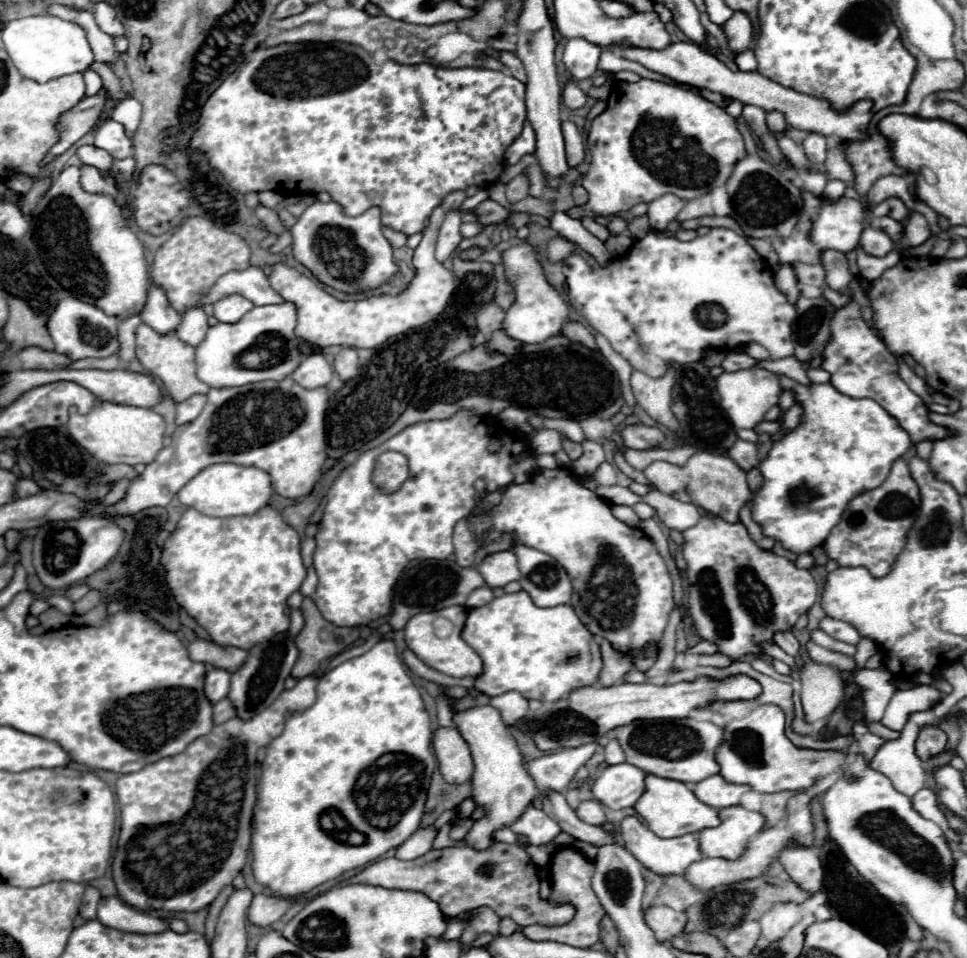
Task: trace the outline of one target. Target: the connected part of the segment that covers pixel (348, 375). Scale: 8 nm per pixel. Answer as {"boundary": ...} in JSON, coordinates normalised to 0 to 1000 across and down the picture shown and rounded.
{"boundary":[[[354,363],[345,374],[345,384],[356,399],[368,395],[368,390],[370,390],[370,367],[368,367],[368,363]]]}

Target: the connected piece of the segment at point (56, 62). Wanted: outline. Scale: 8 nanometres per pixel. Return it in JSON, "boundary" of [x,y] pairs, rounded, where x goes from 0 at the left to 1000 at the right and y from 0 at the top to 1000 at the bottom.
{"boundary":[[[27,17],[10,21],[2,29],[2,44],[21,77],[37,86],[50,86],[66,77],[87,75],[97,63],[89,33],[81,25],[56,17]]]}

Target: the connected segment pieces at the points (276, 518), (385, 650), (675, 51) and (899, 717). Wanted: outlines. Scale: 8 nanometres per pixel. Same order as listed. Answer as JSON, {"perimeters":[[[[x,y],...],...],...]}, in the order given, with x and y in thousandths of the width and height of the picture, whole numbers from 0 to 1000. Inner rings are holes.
{"perimeters":[[[[281,528],[267,532],[261,539],[221,541],[194,530],[180,557],[172,564],[168,576],[168,589],[172,593],[172,608],[186,633],[213,656],[217,666],[230,674],[244,674],[259,678],[263,672],[279,668],[283,662],[298,658],[296,626],[304,620],[316,603],[316,593],[310,580],[308,555],[292,543],[292,537]]],[[[393,668],[389,674],[385,674],[374,685],[368,685],[368,687],[354,691],[352,695],[341,699],[337,706],[333,706],[329,712],[329,718],[327,718],[327,733],[321,739],[316,739],[312,743],[304,743],[302,747],[298,747],[294,764],[275,779],[275,791],[271,795],[271,808],[269,808],[269,816],[267,816],[267,825],[265,825],[265,841],[263,841],[263,850],[261,850],[261,856],[263,856],[263,868],[261,868],[261,912],[263,912],[263,919],[267,923],[279,927],[281,933],[304,939],[304,937],[310,937],[312,933],[321,931],[323,927],[354,914],[360,908],[383,902],[385,898],[399,891],[403,885],[412,885],[420,875],[424,875],[434,864],[434,858],[438,852],[438,839],[441,839],[447,806],[453,800],[445,777],[447,777],[445,747],[438,739],[438,733],[436,733],[432,718],[428,716],[426,708],[420,704],[405,668]],[[401,785],[416,787],[416,791],[393,791],[395,787],[401,787]],[[364,868],[376,871],[376,879],[362,881],[360,873]]],[[[697,44],[691,50],[685,52],[674,52],[674,50],[658,50],[658,48],[645,48],[639,52],[639,56],[647,63],[660,65],[668,69],[674,75],[687,77],[691,81],[697,81],[703,88],[714,88],[720,92],[730,92],[736,96],[745,96],[757,104],[765,104],[769,109],[784,111],[792,117],[796,115],[807,115],[813,121],[815,132],[825,134],[825,136],[836,136],[836,138],[846,138],[850,142],[867,142],[871,148],[879,146],[896,146],[898,144],[898,129],[902,125],[902,106],[900,104],[889,104],[881,109],[881,113],[875,113],[873,117],[865,117],[856,104],[848,104],[842,100],[827,98],[823,94],[811,92],[792,79],[784,75],[757,75],[749,65],[745,65],[738,56],[732,52],[724,50],[718,44]]],[[[945,716],[939,720],[927,720],[922,727],[912,756],[922,762],[933,762],[939,747],[949,741],[960,741],[966,733],[970,733],[976,724],[966,716]]]]}

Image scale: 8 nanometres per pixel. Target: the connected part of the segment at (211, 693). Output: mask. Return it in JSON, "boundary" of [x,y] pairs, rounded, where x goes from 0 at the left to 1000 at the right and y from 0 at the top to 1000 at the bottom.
{"boundary":[[[219,697],[213,706],[213,716],[211,716],[215,731],[219,735],[228,733],[230,729],[236,727],[236,718],[238,718],[238,701],[230,697]]]}

